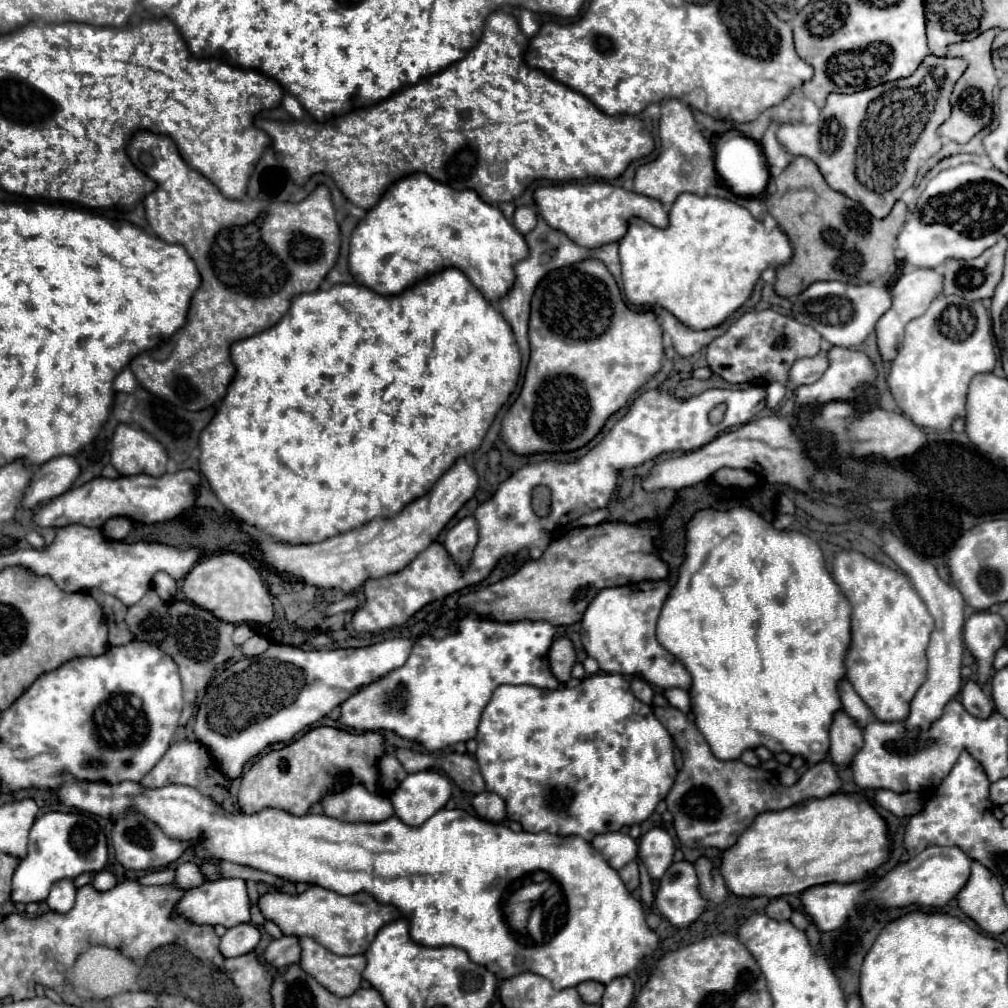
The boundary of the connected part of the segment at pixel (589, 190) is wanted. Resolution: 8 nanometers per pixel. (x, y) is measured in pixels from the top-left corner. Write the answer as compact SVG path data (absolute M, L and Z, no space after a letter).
M567 182L567 186L539 186L535 190L535 204L541 218L561 232L565 232L575 244L585 248L597 248L601 244L619 242L627 232L629 218L637 216L647 220L657 228L665 228L669 224L667 210L655 198L629 192L621 186L613 186L609 182Z

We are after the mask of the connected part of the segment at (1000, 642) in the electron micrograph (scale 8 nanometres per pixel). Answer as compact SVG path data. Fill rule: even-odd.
M973 612L963 626L963 640L977 662L979 682L987 682L993 672L993 658L1005 646L1007 624L999 614Z

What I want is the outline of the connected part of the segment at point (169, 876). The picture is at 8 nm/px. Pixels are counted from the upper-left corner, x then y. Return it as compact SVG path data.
M171 868L149 872L139 878L141 884L173 884L173 880L175 880L175 870L171 870Z

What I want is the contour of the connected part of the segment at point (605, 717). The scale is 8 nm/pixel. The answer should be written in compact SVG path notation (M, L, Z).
M593 674L585 678L579 686L573 688L557 688L557 690L545 690L537 686L511 686L503 684L493 692L491 702L483 710L479 732L477 732L477 752L475 752L481 776L485 778L485 786L489 792L499 794L505 800L507 806L507 818L521 822L523 830L527 832L553 832L553 834L577 834L585 840L593 840L595 834L603 834L607 830L621 830L625 824L641 824L651 816L657 802L663 800L673 786L675 780L675 762L673 762L673 738L665 730L665 726L653 716L653 710L649 704L637 700L629 688L629 682L621 674Z

